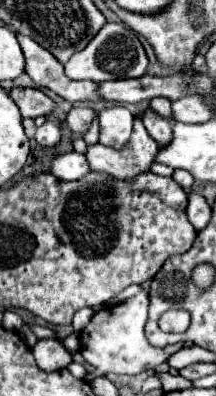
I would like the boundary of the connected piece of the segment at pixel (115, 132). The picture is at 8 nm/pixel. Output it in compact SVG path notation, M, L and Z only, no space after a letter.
M124 106L106 108L100 112L100 144L122 148L132 132L134 116Z

